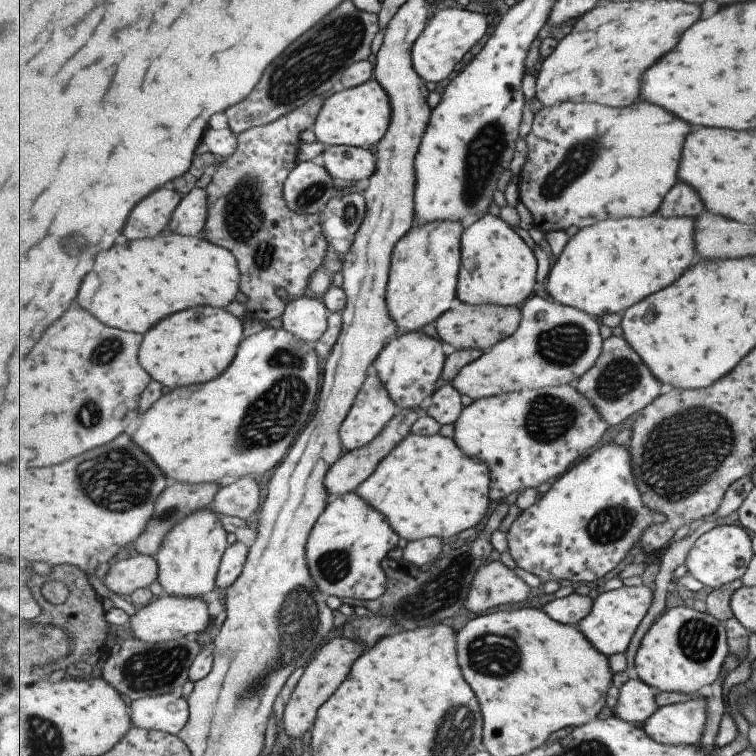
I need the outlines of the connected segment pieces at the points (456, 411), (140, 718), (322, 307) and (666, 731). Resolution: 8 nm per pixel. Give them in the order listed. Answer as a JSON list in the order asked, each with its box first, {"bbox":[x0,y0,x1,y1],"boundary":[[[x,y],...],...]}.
[{"bbox":[426,383,465,426],"boundary":[[[449,383],[438,388],[429,398],[426,413],[445,426],[445,424],[455,424],[465,407],[460,391]]]},{"bbox":[130,692,190,735],"boundary":[[[177,692],[162,694],[157,697],[147,697],[130,704],[132,714],[132,724],[135,727],[149,730],[168,732],[179,735],[190,719],[190,704],[188,699],[180,697]]]},{"bbox":[280,294,330,344],"boundary":[[[306,294],[289,303],[280,326],[289,330],[293,336],[315,344],[327,330],[327,318],[330,313],[323,299]]]},{"bbox":[643,697,707,744],"boundary":[[[706,697],[662,706],[643,727],[661,744],[699,744],[707,728]]]}]

